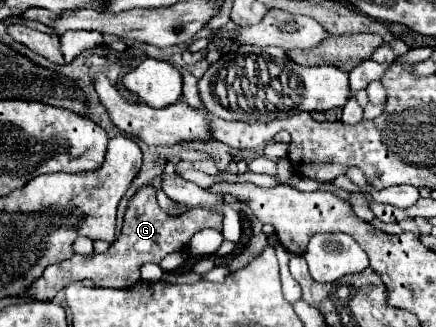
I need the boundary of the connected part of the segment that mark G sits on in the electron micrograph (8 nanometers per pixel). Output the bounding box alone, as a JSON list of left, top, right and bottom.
[26,184,222,300]

